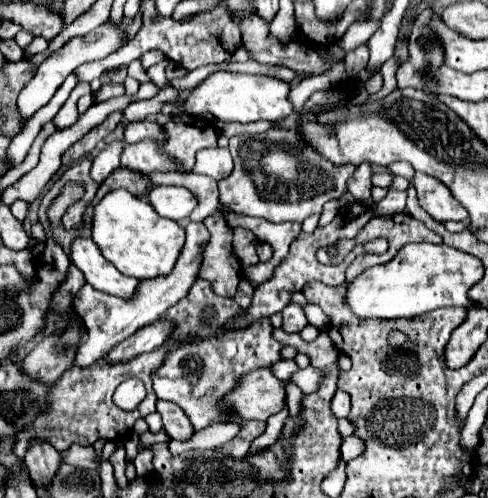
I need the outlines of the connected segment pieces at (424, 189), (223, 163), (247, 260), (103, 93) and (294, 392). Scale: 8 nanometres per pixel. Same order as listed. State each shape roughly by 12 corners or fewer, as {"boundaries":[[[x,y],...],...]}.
{"boundaries":[[[417,172],[421,208],[435,220],[469,220],[469,212],[435,178]],[[205,148],[193,172],[223,180],[233,170],[229,148]],[[235,228],[233,250],[241,264],[259,262],[255,234]],[[105,84],[93,92],[95,102],[125,94],[123,84]],[[287,382],[289,396],[287,408],[289,416],[297,416],[301,412],[303,392]]]}

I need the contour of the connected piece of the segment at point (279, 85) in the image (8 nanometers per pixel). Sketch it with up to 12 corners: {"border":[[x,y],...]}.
{"border":[[215,72],[187,98],[189,114],[223,122],[283,120],[291,84]]}

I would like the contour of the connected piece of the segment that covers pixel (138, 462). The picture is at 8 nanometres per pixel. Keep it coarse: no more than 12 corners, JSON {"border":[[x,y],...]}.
{"border":[[149,450],[139,452],[133,460],[139,478],[147,478],[153,472]]}

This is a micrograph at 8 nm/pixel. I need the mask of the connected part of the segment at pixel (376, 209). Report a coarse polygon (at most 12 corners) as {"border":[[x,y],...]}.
{"border":[[391,192],[371,206],[375,216],[405,210],[405,192]]}

